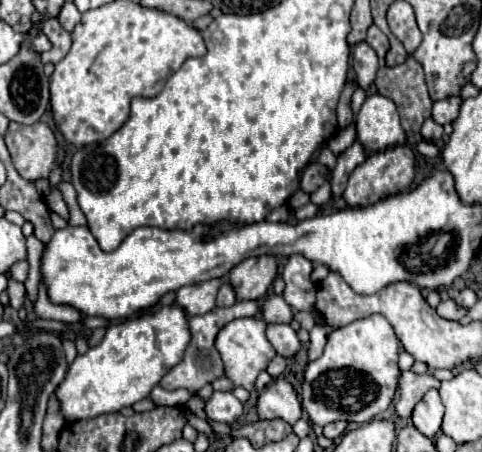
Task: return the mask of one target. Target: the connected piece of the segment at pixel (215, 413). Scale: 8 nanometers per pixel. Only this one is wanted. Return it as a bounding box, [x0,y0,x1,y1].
[206,391,242,423]

